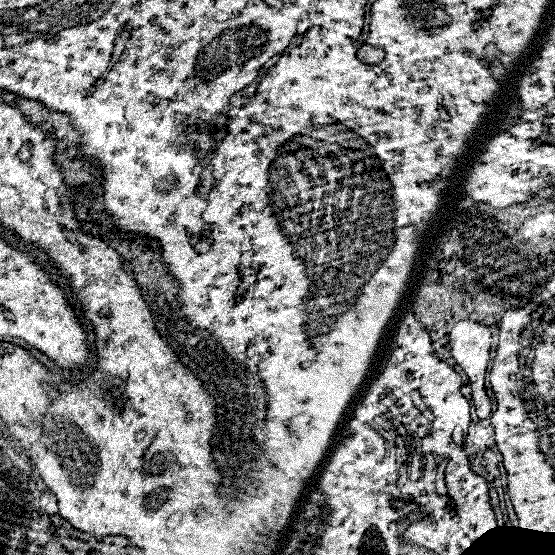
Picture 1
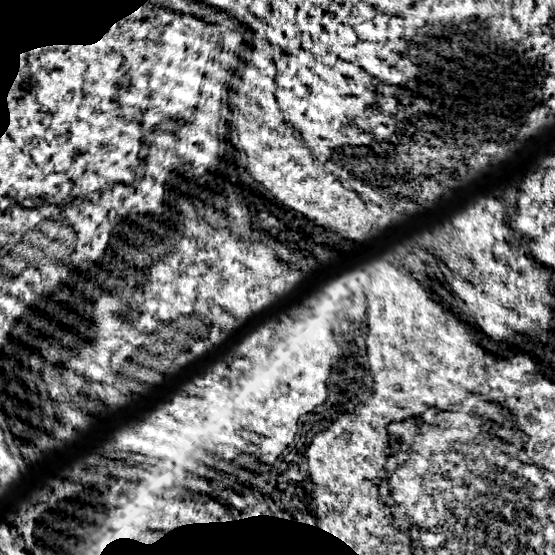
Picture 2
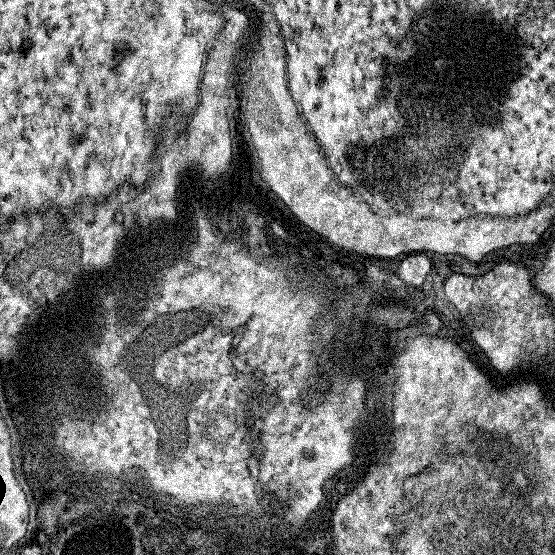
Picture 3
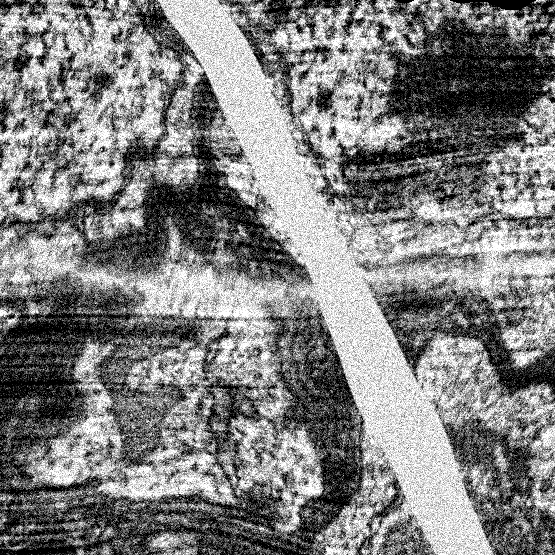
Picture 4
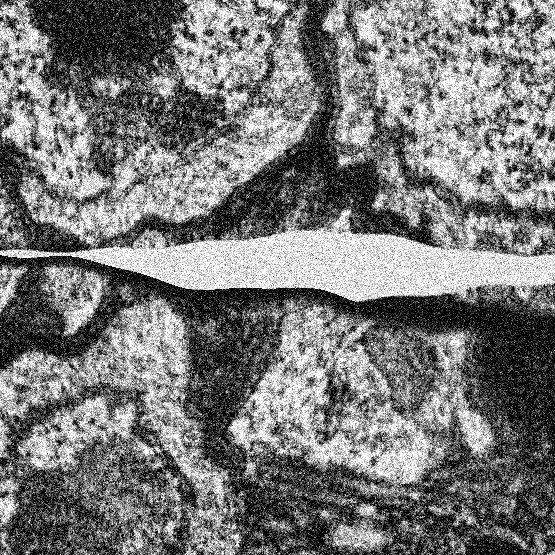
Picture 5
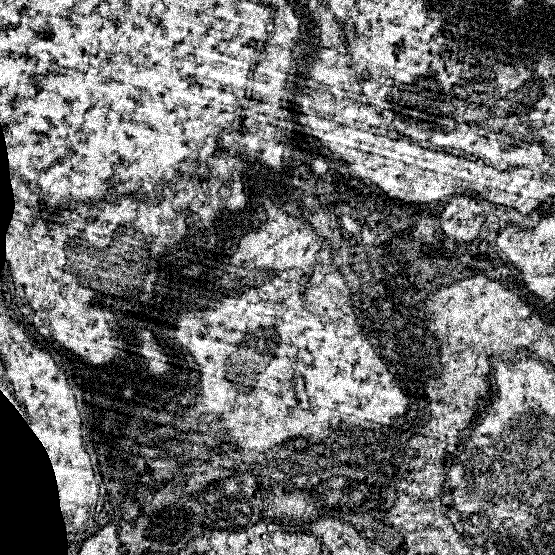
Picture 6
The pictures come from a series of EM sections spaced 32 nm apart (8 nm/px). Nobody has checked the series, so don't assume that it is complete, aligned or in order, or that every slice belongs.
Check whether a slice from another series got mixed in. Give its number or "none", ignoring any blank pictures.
1

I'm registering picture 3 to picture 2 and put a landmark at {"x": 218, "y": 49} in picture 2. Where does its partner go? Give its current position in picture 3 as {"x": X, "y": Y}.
{"x": 220, "y": 28}

